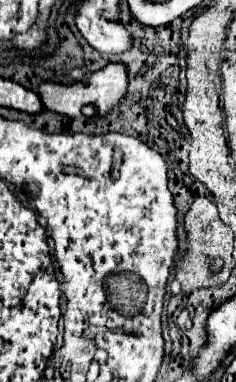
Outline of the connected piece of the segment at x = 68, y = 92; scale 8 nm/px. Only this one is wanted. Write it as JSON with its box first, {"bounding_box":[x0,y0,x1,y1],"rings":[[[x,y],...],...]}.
{"bounding_box":[36,63,128,121],"rings":[[[110,63],[100,71],[94,71],[90,79],[82,79],[74,85],[58,85],[58,83],[44,83],[36,91],[44,101],[44,107],[62,115],[68,115],[78,121],[86,121],[82,115],[82,107],[88,103],[96,103],[102,113],[110,113],[128,93],[128,67],[124,63]]]}

